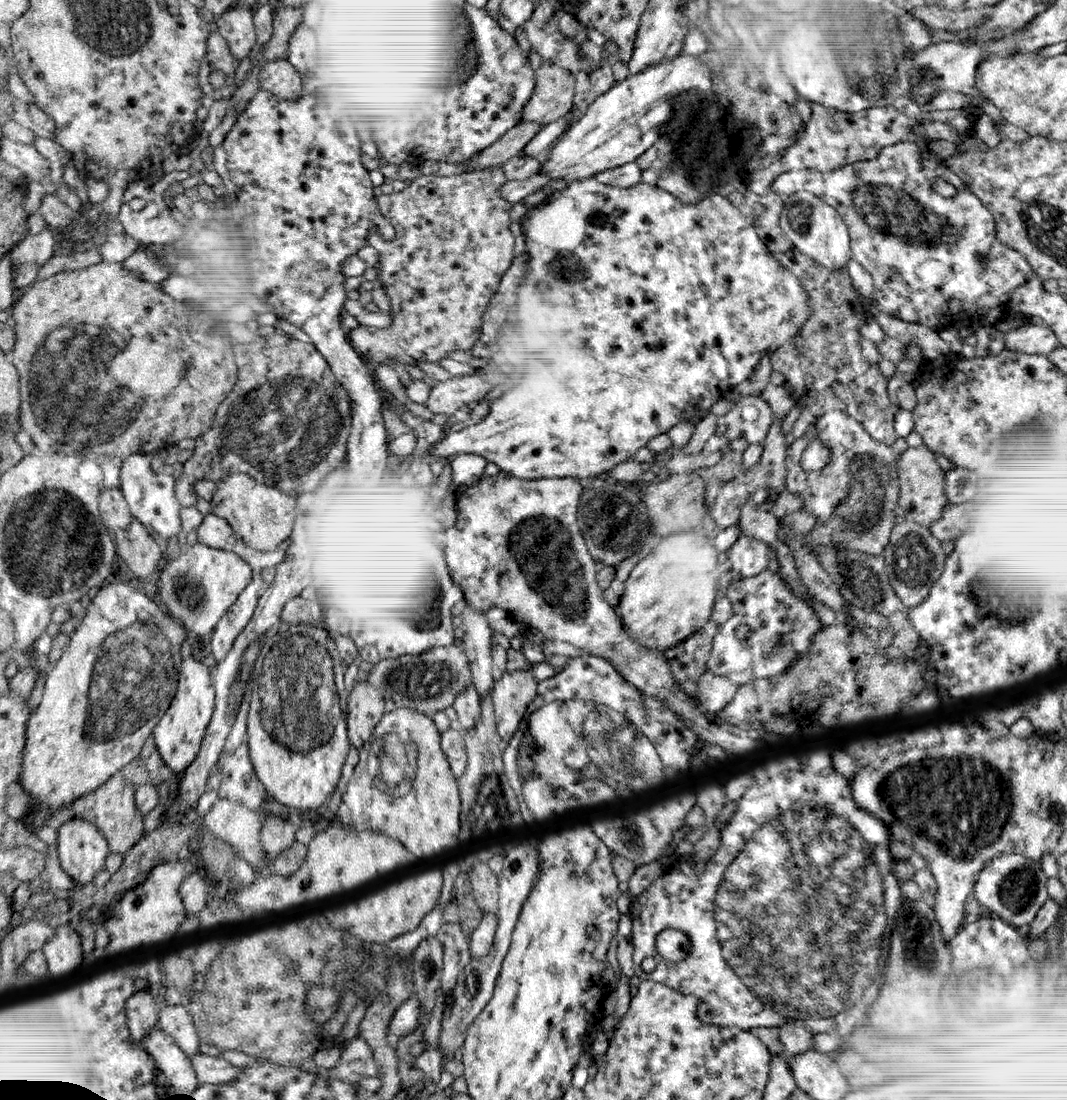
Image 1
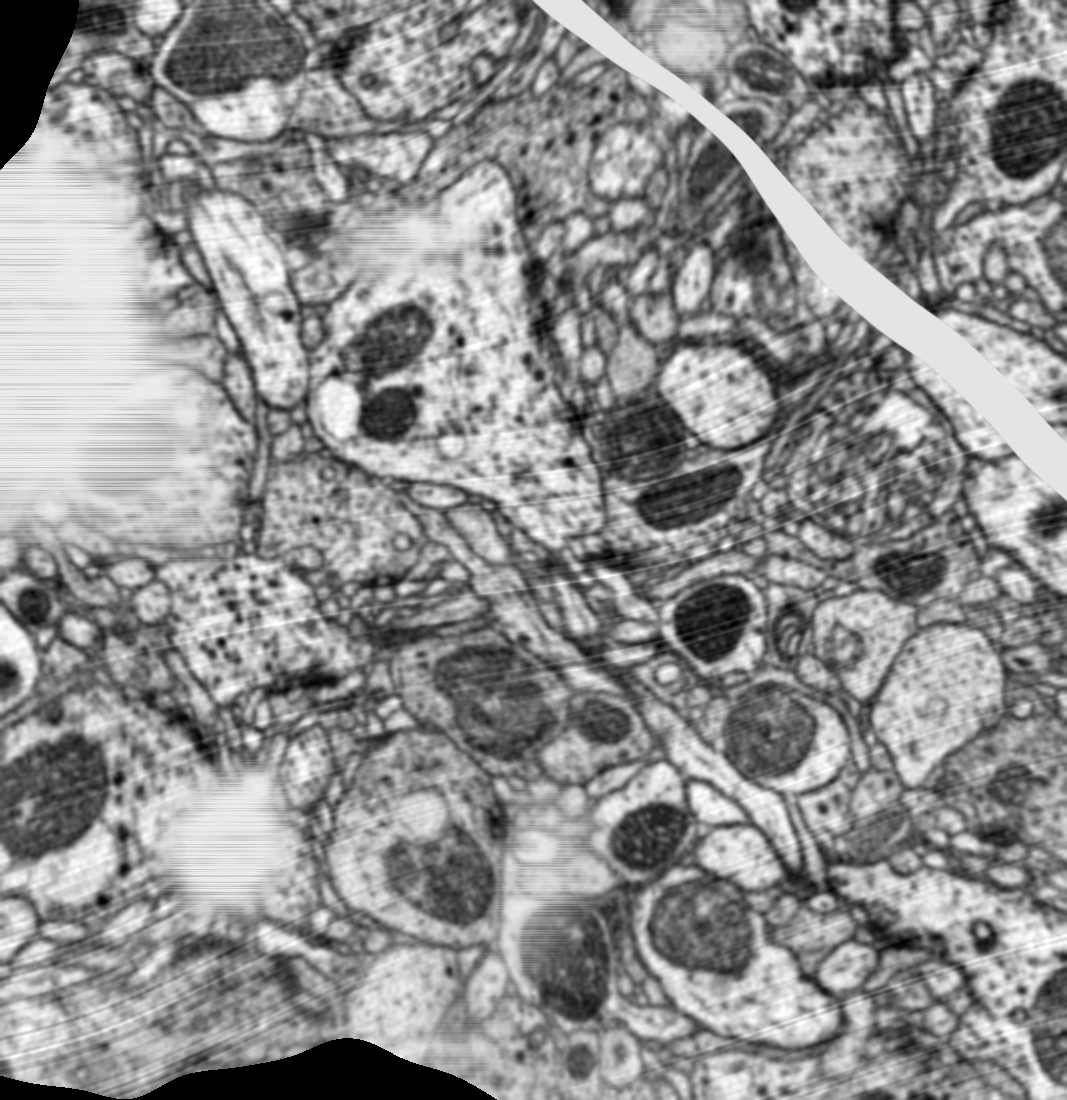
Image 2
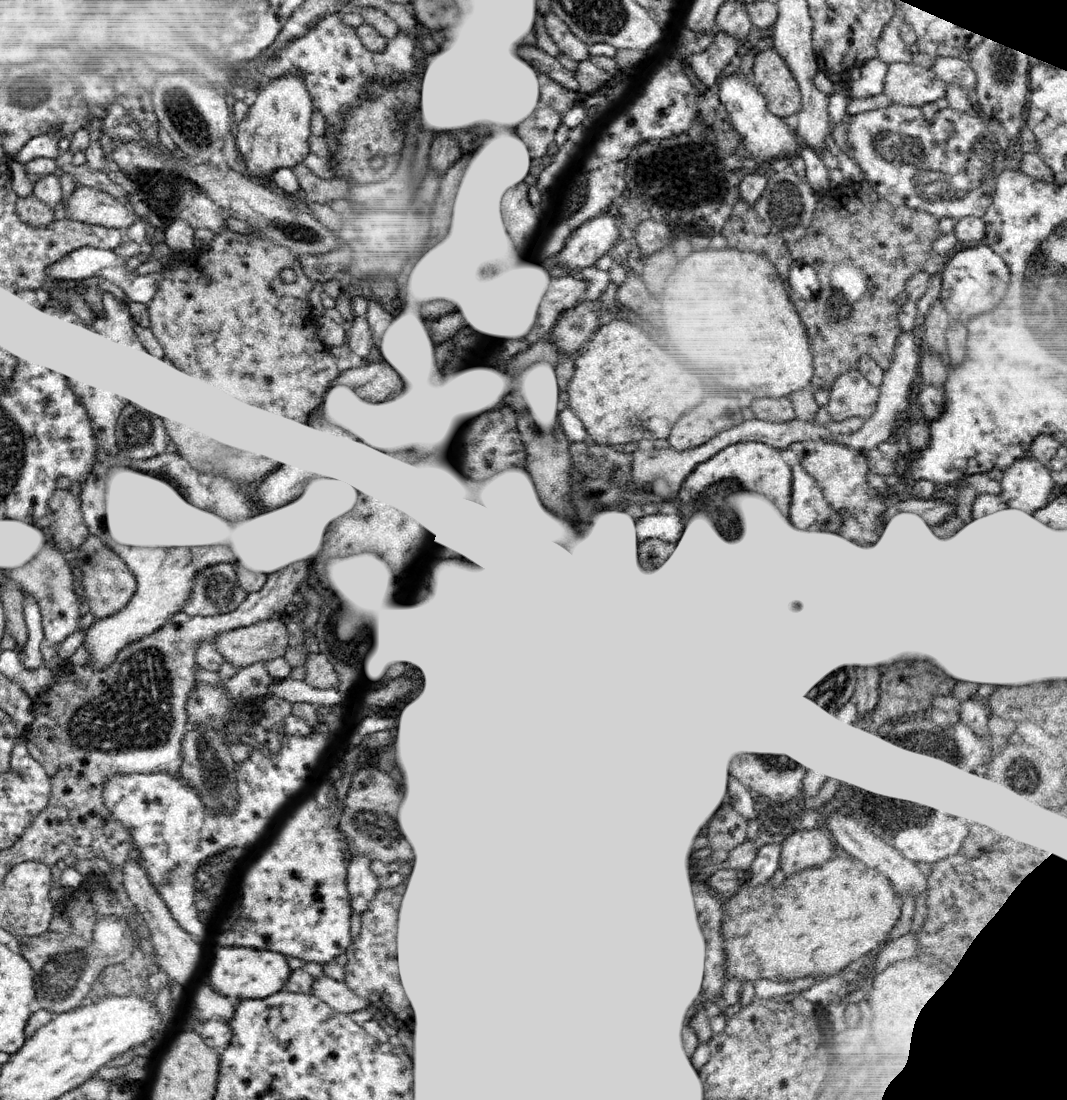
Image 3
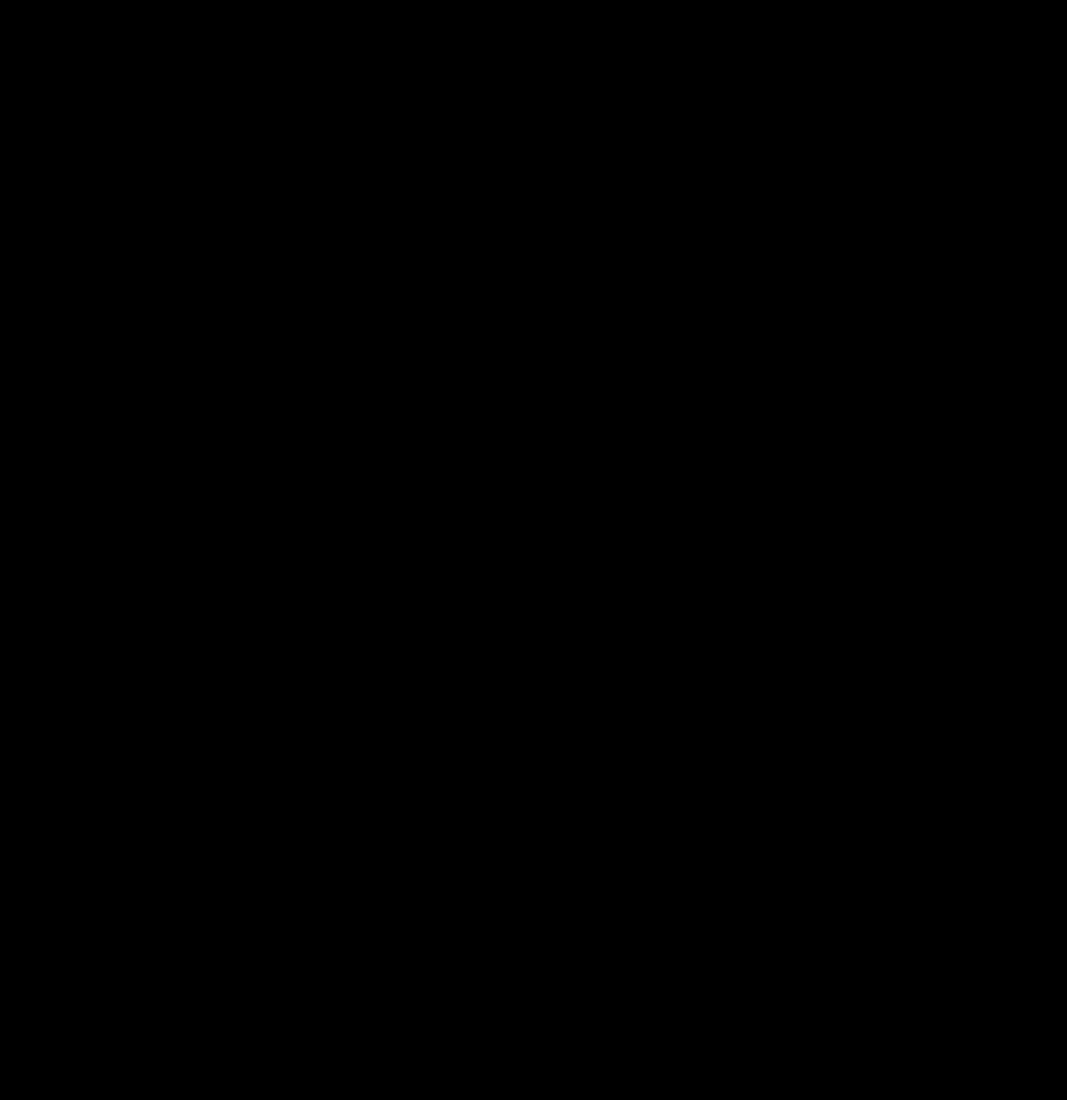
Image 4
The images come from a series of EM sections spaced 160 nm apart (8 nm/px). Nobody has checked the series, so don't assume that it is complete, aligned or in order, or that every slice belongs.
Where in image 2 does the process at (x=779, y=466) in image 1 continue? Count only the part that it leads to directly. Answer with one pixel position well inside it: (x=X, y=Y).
(x=660, y=319)

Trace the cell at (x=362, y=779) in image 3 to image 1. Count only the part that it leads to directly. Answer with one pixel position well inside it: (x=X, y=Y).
(x=449, y=396)

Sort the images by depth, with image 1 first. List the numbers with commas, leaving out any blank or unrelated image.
1, 2, 3

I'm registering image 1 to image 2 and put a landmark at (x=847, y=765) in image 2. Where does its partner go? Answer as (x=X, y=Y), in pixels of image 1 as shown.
(x=282, y=802)

